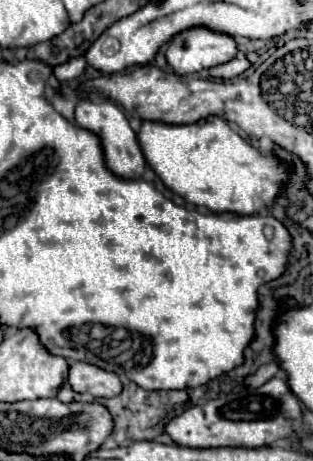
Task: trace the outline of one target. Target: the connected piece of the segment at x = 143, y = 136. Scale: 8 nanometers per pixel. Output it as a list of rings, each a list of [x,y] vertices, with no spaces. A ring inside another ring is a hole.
[[[207,117],[203,121],[191,125],[167,125],[143,121],[139,131],[139,145],[149,167],[159,175],[159,179],[177,195],[187,199],[189,203],[207,207],[217,213],[239,213],[253,215],[257,209],[275,201],[281,191],[281,183],[287,181],[287,169],[279,163],[277,157],[263,157],[257,149],[247,145],[221,117]]]

